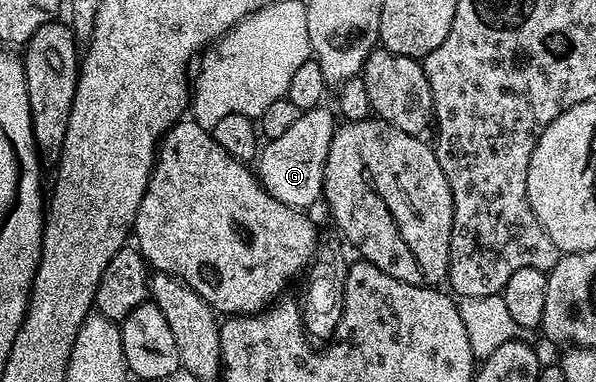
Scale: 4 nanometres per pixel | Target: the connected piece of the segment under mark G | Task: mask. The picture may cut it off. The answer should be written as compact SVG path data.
M322 104L310 110L302 110L299 120L295 120L295 124L291 124L283 136L264 143L255 173L261 179L265 191L275 196L275 200L294 208L309 208L305 206L315 205L322 197L321 180L335 129L333 114L327 107Z

